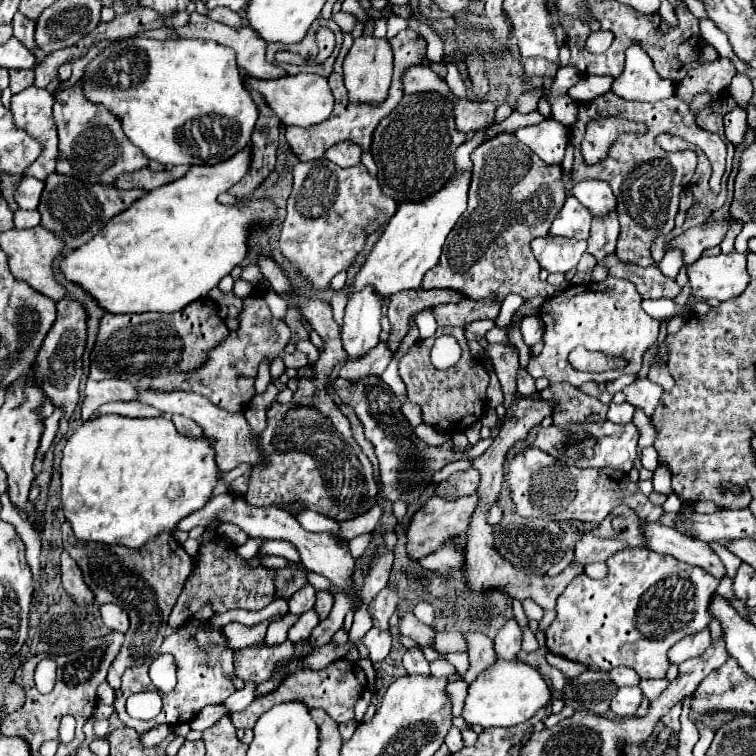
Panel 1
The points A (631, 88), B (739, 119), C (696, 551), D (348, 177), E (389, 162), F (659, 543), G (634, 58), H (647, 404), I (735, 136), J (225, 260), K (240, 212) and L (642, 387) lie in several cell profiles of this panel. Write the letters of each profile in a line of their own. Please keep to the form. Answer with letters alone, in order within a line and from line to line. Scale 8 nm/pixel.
A G
B I
C F
D
E
H L
J K

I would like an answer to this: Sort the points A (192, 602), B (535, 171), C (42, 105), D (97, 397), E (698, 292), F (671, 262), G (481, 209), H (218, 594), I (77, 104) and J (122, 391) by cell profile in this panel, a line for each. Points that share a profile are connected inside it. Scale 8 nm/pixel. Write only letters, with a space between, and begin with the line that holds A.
A H
B G
C
D J
E
F
I

